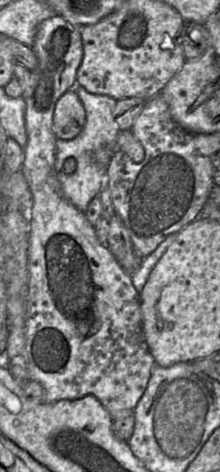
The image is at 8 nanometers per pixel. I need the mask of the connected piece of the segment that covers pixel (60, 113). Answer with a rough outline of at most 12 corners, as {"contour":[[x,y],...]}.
{"contour":[[75,89],[58,100],[53,114],[57,139],[72,140],[86,123]]}

